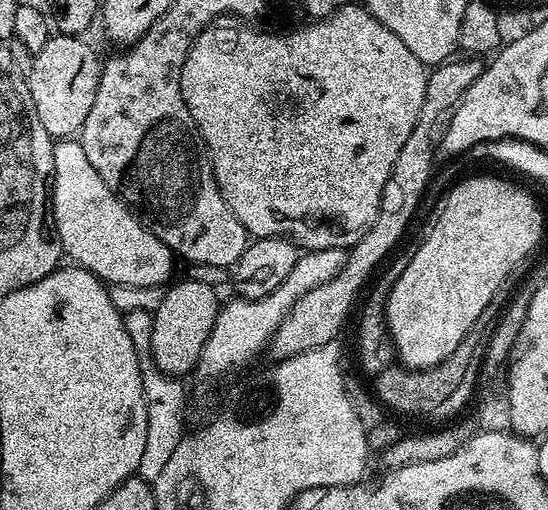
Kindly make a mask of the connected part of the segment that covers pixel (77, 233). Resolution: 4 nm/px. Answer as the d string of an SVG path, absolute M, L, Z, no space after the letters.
M59 140L54 147L55 173L49 190L49 210L64 255L74 265L83 267L111 286L149 288L170 283L171 273L175 270L171 263L171 249L144 228L135 211L108 188L105 180L101 180L97 168L89 164L89 156L85 156L81 143L77 140Z

